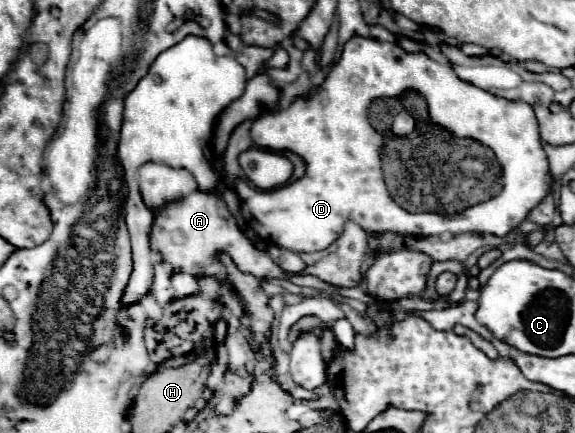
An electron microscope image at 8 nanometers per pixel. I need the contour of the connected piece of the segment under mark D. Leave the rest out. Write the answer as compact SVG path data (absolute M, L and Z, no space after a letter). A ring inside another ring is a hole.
M351 38L351 42L345 44L341 60L333 66L333 70L327 74L325 82L321 84L321 90L313 94L313 98L295 100L287 110L275 108L273 112L263 112L251 128L251 140L259 148L267 148L273 152L295 152L305 158L307 172L301 180L295 180L293 184L285 184L275 190L261 190L253 186L247 180L237 178L235 180L235 192L241 202L241 214L247 222L247 226L265 242L275 244L293 252L317 252L325 250L331 242L339 238L343 232L345 220L353 220L359 226L363 226L369 234L383 234L383 232L399 232L399 234L415 234L415 236L441 236L445 232L451 234L463 234L463 232L477 232L477 234L495 234L505 236L507 232L515 230L529 210L541 202L541 198L547 194L551 182L549 182L549 164L547 156L543 152L541 140L539 140L539 122L527 102L521 100L507 100L501 96L495 96L483 88L477 88L465 80L461 80L451 64L439 64L431 60L423 52L407 52L399 44L391 42L379 42L375 38ZM405 90L415 90L425 96L429 104L429 116L435 126L447 128L459 138L471 136L473 140L489 146L503 170L503 190L481 204L469 206L461 214L445 216L437 212L421 212L411 214L405 212L401 206L395 204L393 196L387 190L383 170L381 170L381 146L387 140L387 134L377 132L369 120L367 110L369 104L377 96L401 96Z

